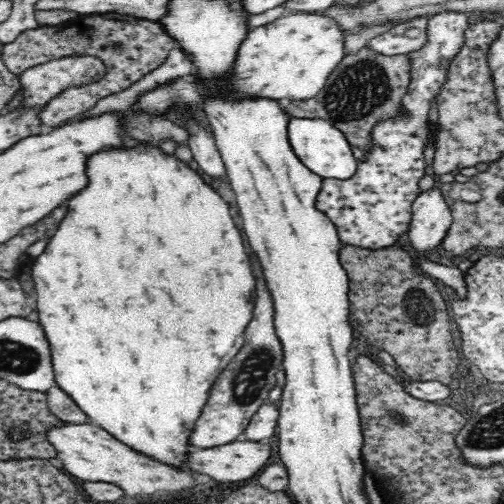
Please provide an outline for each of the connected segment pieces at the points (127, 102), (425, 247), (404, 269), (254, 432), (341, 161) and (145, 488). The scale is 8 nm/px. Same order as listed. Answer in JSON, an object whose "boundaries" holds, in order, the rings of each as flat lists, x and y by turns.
{"boundaries":[[[178,46,178,48,174,48,170,52,170,56,166,58,166,62,162,66,158,66,156,70,152,70,148,76,142,76,138,82,134,82,124,92,118,92,118,94,102,98,94,108,90,108,88,112,84,112,80,116,70,118,68,122,72,122,72,120,84,120,84,118,100,116,100,114,112,114,116,110,126,112,126,110,130,110,130,108,136,106,136,102,138,102,138,98,142,94,146,94,146,92,150,92,150,90,154,90,158,86,164,86,170,80,192,76,192,72,194,72,194,64,190,62,188,54]],[[440,188,420,192,414,200,414,218,410,222,410,244,418,252,430,252,442,244,452,228,454,216]],[[400,244,378,250,342,246,340,262,350,278,352,328,374,348,390,352,404,378,456,386,452,376,458,372,460,356,452,340,454,318,450,318,450,306,442,298,442,290,438,290,438,280,422,272,414,254,402,250]],[[266,402,254,418,250,418,250,424,244,432,246,442,268,442,274,432,278,432,278,420,280,420,280,404]],[[290,118,288,138,290,138,294,152,302,160,302,164,322,178,348,180,358,170,358,160,352,156,352,150,350,150,352,144,348,142,346,134,324,118,314,118,314,120,312,118]],[[94,422,90,424,64,424,54,426,46,432,46,440,56,448,56,458,62,460,64,468,76,476,80,482,104,482,120,486,128,496,154,494,160,490,182,490,194,486,194,478,188,472,160,464,158,460,146,458,144,454,134,452,130,446,114,440,106,430]]]}

